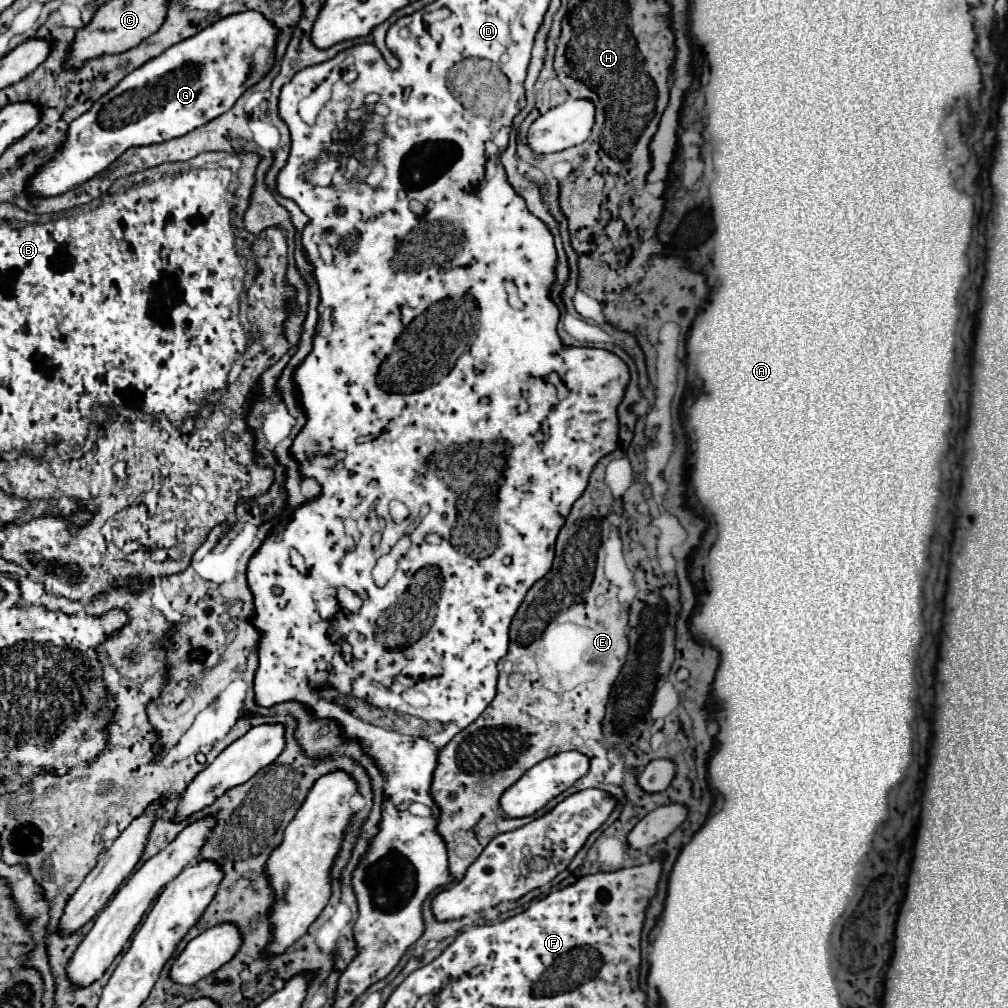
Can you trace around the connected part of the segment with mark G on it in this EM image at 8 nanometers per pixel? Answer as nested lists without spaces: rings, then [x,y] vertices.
[[[244,11],[238,15],[230,15],[226,19],[216,21],[214,25],[202,29],[200,33],[172,45],[160,57],[146,61],[140,69],[128,73],[116,87],[112,87],[104,97],[100,97],[88,113],[76,117],[66,131],[66,139],[56,147],[50,159],[28,179],[24,193],[30,197],[54,197],[62,195],[94,175],[102,173],[112,161],[124,155],[132,147],[162,143],[180,135],[194,131],[200,125],[216,119],[218,115],[226,113],[238,97],[258,83],[266,71],[274,63],[274,41],[276,41],[276,27],[256,11]]]

